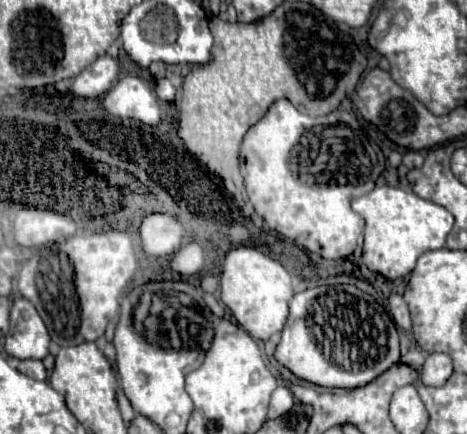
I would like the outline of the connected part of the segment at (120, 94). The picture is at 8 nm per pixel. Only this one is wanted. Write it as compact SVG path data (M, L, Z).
M119 78L107 92L103 106L117 118L139 120L149 126L159 124L159 100L141 78Z

